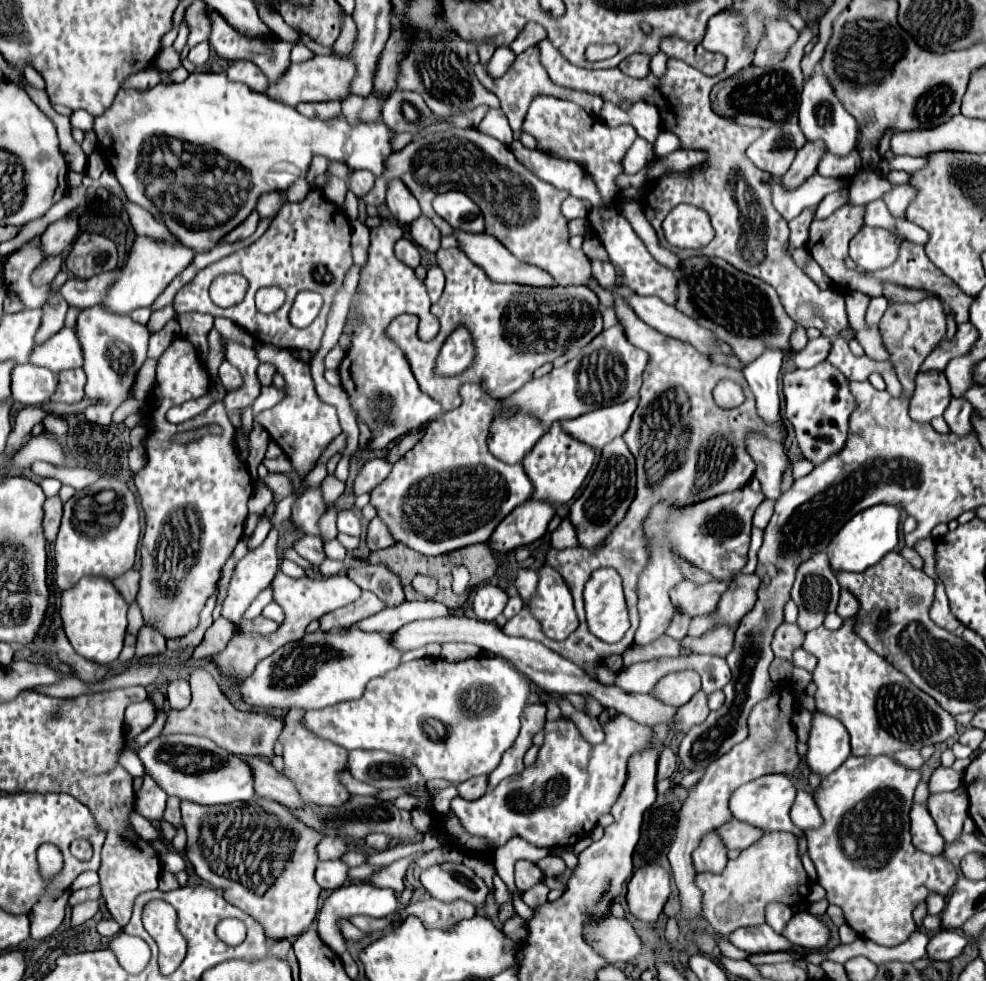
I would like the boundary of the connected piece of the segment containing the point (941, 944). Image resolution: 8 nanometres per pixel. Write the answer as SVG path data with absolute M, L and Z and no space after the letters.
M938 931L928 943L928 957L936 961L950 961L964 951L966 943L968 941L956 931Z

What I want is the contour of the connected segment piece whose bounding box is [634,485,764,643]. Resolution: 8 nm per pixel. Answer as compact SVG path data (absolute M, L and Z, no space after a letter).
M746 485L744 489L722 493L692 505L674 507L668 501L660 501L650 509L650 515L644 521L644 535L648 541L650 559L638 577L640 627L636 631L634 643L652 643L664 633L664 629L672 619L674 607L670 603L668 591L678 581L684 579L676 557L710 573L714 579L732 581L732 575L746 565L750 531L752 531L752 515L762 501L764 495L754 493Z

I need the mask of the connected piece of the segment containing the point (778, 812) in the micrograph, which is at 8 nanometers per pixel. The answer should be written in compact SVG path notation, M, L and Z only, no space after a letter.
M764 775L764 777L758 777L758 779L742 785L740 789L736 789L734 795L730 797L730 809L738 821L746 821L754 827L760 827L766 833L790 831L798 837L804 837L804 833L800 829L796 829L790 821L790 807L792 807L792 801L796 799L796 793L798 791L796 791L792 777L788 777L788 775Z

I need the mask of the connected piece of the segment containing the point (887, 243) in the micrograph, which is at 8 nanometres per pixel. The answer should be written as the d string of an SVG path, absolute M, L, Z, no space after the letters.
M862 227L850 241L850 259L860 271L888 267L896 259L900 237L880 227Z

